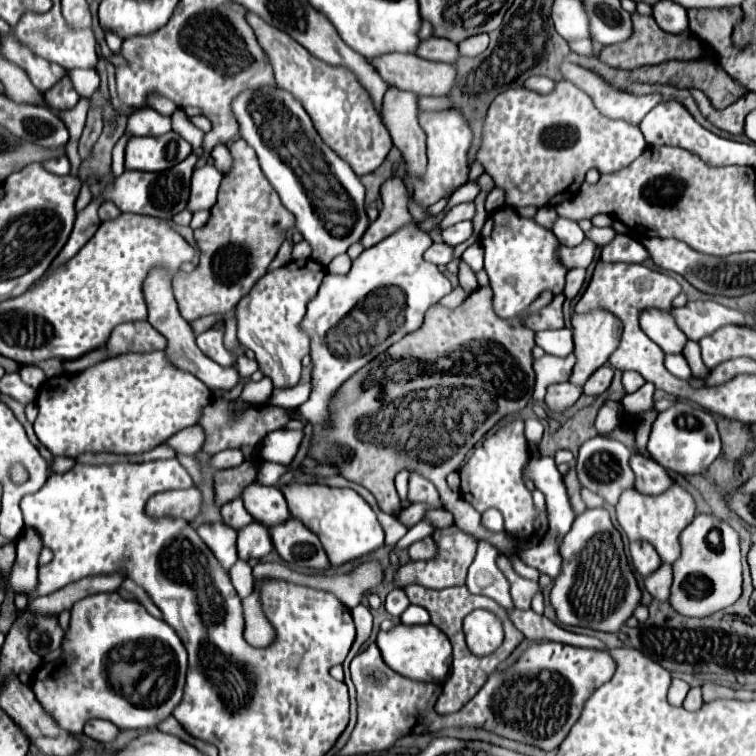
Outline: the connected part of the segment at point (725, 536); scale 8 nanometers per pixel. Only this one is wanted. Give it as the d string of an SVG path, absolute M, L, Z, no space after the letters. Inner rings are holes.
M697 515L679 535L681 555L673 563L673 585L669 605L685 617L709 617L733 605L741 595L741 551L739 535L725 521L711 515ZM711 529L717 529L721 541L707 541Z

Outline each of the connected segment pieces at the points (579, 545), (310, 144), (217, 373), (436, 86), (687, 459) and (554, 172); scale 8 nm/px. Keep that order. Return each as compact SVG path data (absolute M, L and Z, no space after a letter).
M587 509L575 517L571 531L561 543L561 573L553 581L549 595L557 621L563 625L587 627L595 631L615 633L633 615L641 601L637 579L623 553L623 541L613 527L609 513L599 509Z
M261 85L241 91L231 103L231 113L239 123L239 137L255 149L267 181L295 215L295 229L313 249L311 259L321 265L331 263L335 255L357 243L369 227L363 205L365 187L349 165L321 141L301 101L285 89Z
M155 267L155 275L147 275L145 283L143 283L143 293L145 293L145 301L147 301L147 309L149 309L149 317L147 321L167 339L167 347L165 347L165 357L169 363L173 363L173 367L183 369L187 373L193 373L197 379L201 379L209 389L213 391L229 391L239 383L239 373L233 367L221 367L215 361L211 361L207 355L201 353L201 349L195 343L195 333L191 329L191 325L181 317L175 297L173 297L173 289L171 289L171 275L165 267Z
M387 53L367 61L389 85L415 95L441 97L453 87L455 69L449 63L427 61L411 53Z
M677 401L665 411L657 413L653 423L649 443L649 455L665 469L671 469L681 475L703 473L719 455L721 455L721 439L717 431L717 423L705 409L695 409L687 401Z
M557 81L547 95L523 87L499 93L487 109L475 161L483 165L497 187L505 189L507 207L533 205L539 209L575 197L589 169L597 169L601 175L615 173L635 161L645 147L637 125L601 117L585 91L569 81Z

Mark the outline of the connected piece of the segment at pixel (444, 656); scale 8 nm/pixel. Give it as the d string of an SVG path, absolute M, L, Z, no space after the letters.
M401 623L397 627L391 627L389 631L379 631L375 643L383 655L383 661L399 675L405 675L415 681L435 681L435 683L445 681L449 675L451 643L445 637L445 633L441 633L441 629L437 629L431 623L411 627Z

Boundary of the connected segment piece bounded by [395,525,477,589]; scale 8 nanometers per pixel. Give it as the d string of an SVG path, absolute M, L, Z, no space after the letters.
M455 525L445 529L436 529L433 533L433 541L437 545L435 557L427 561L409 561L405 565L399 565L395 569L395 585L397 587L407 587L409 583L419 583L423 587L431 589L443 589L443 587L453 587L453 585L465 585L467 569L475 559L475 549L477 541L472 535L462 532Z

